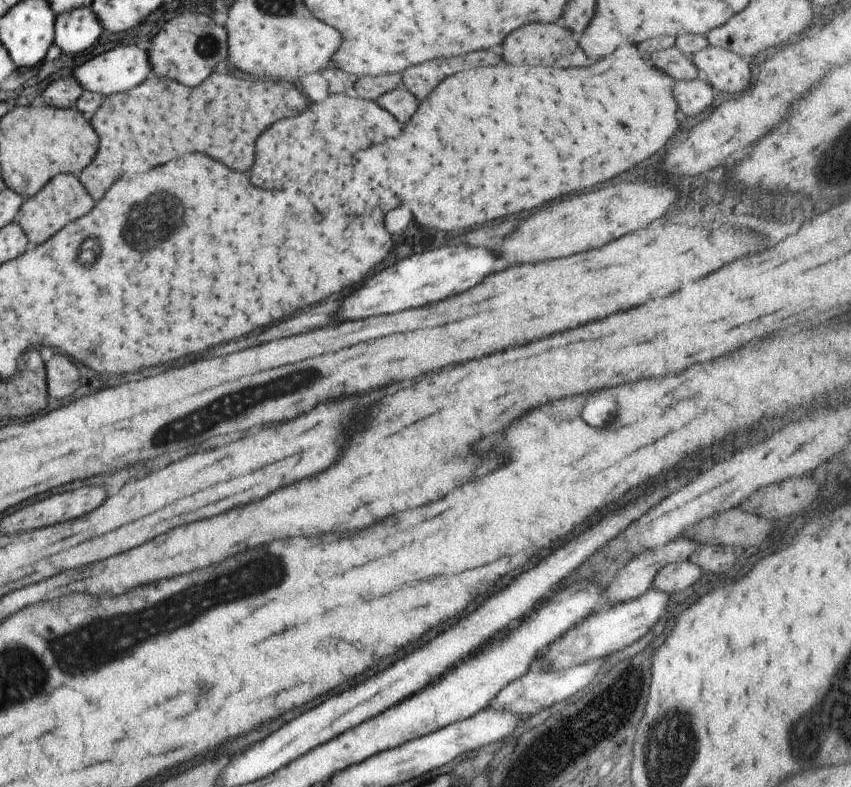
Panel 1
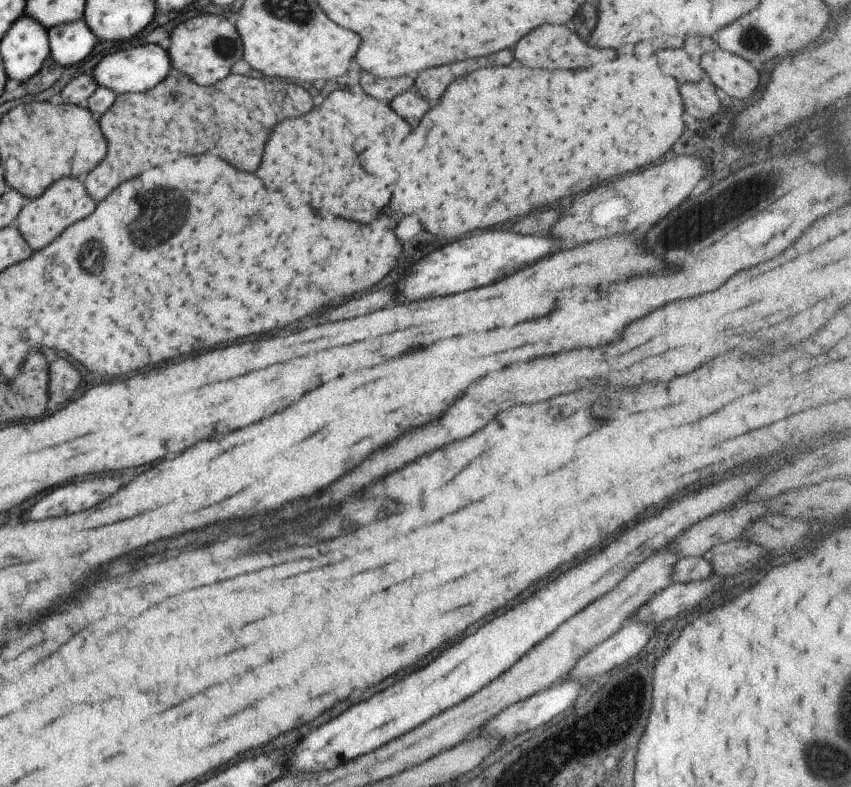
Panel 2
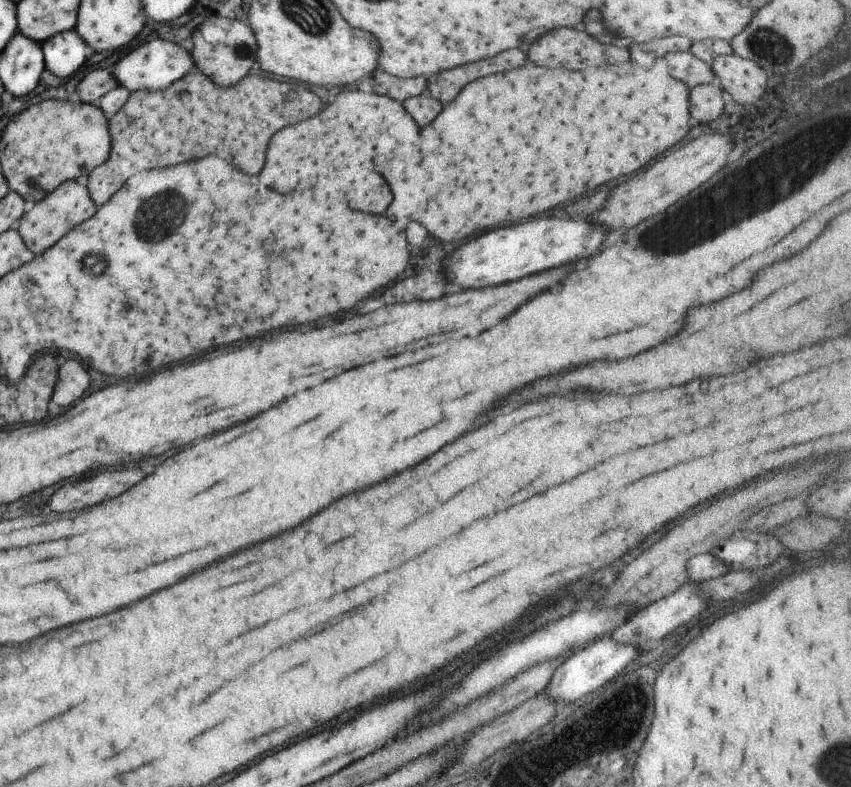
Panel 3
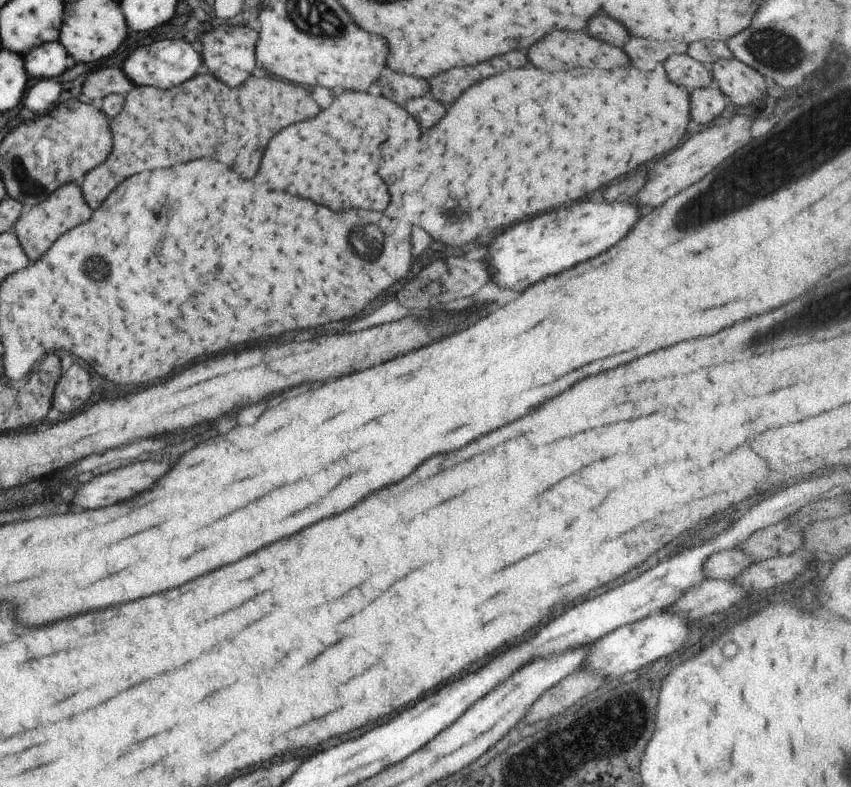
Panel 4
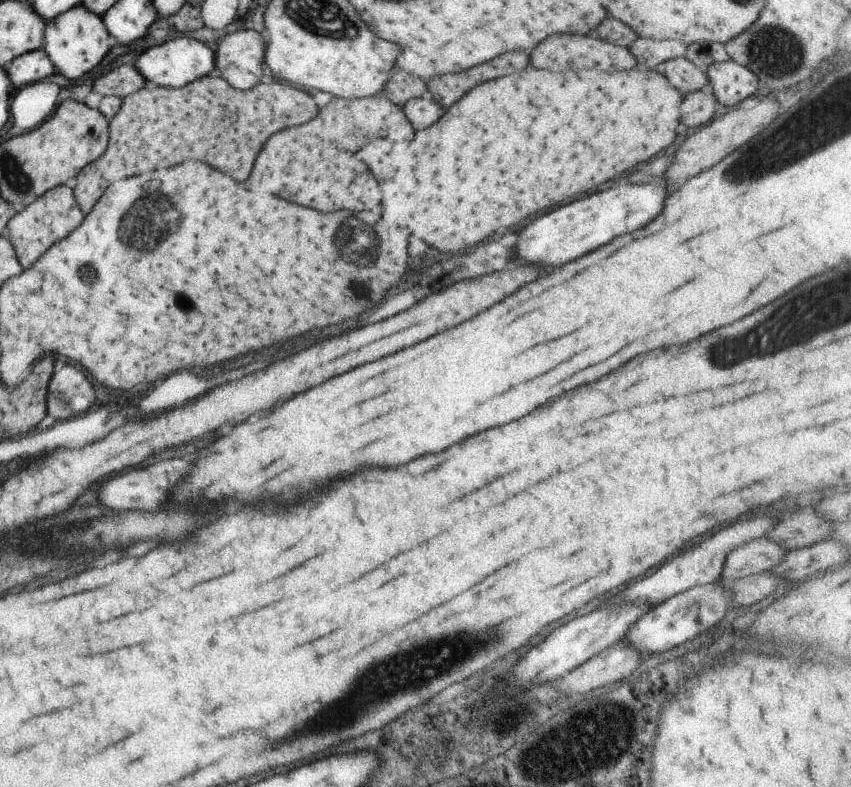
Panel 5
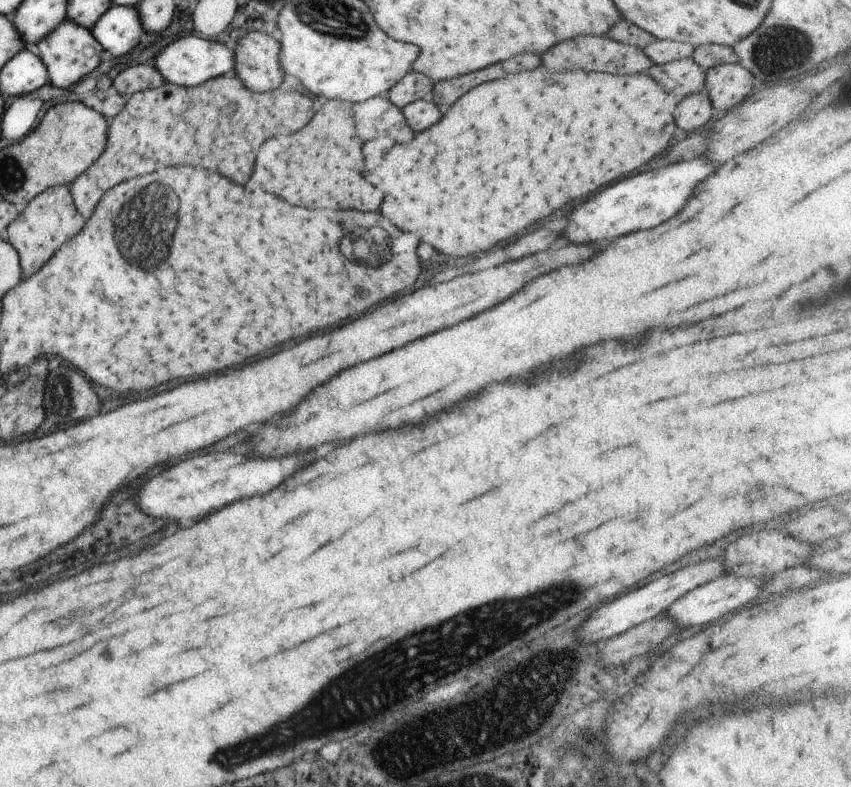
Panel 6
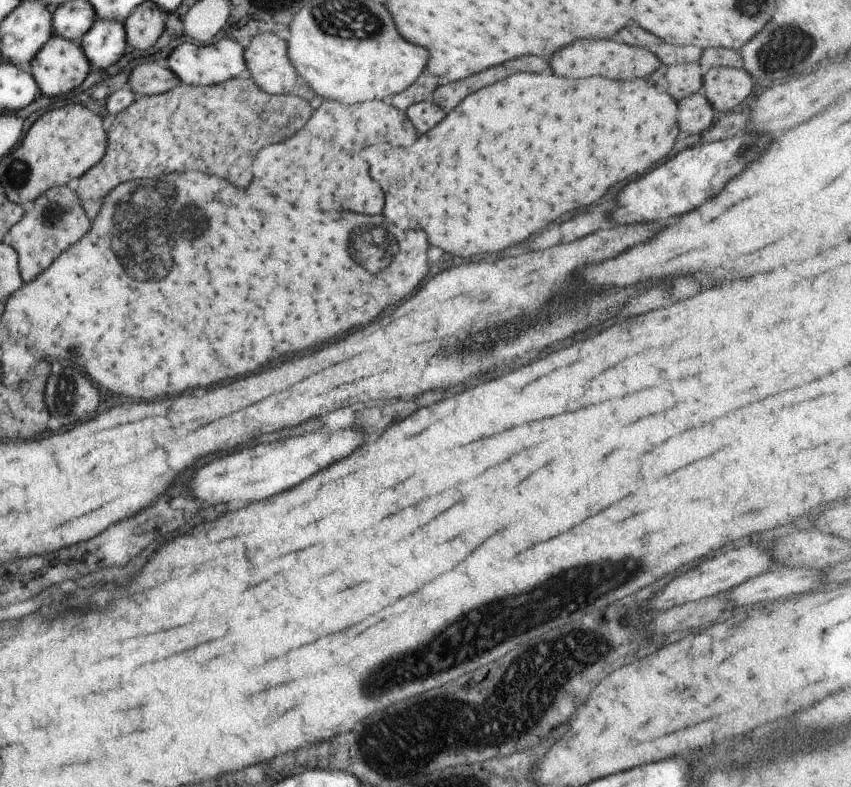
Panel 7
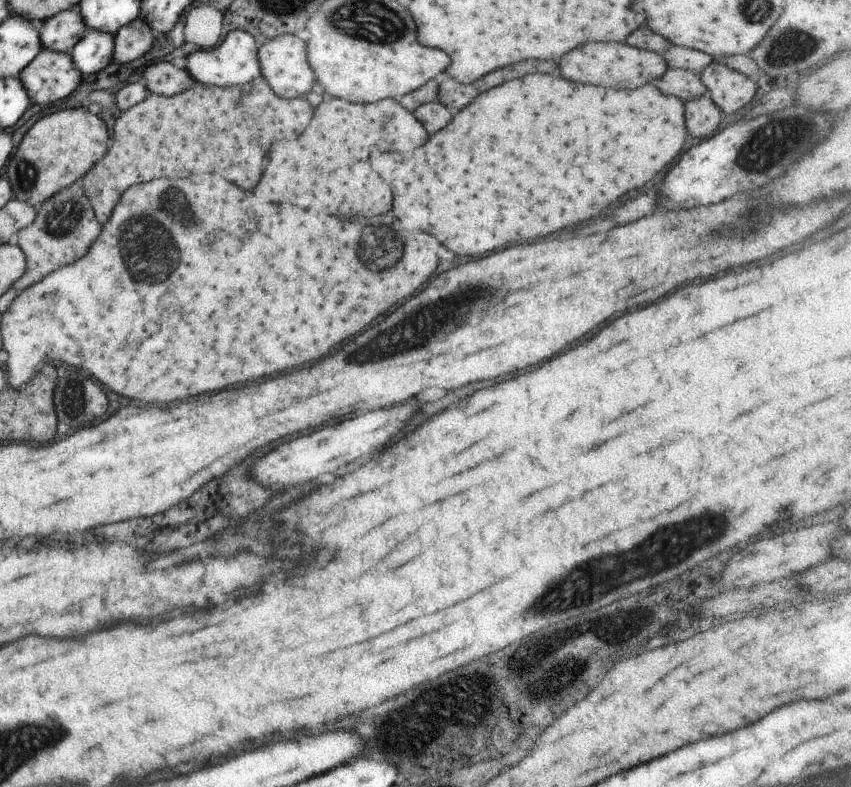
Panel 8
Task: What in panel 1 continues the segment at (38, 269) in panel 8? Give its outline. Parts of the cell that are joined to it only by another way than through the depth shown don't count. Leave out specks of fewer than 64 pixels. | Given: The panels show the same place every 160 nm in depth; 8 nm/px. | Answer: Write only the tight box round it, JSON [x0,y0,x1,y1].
[16,174,95,244]

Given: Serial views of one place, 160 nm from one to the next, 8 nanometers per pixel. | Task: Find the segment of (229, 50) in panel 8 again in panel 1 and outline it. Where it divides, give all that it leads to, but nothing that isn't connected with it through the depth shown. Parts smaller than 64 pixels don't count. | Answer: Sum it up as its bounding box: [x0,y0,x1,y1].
[72,44,152,96]

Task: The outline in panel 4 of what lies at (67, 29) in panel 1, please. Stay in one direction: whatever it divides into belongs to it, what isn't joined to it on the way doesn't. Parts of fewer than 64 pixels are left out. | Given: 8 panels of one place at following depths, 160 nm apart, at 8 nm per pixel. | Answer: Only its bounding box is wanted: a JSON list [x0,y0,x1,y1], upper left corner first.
[24,40,70,79]

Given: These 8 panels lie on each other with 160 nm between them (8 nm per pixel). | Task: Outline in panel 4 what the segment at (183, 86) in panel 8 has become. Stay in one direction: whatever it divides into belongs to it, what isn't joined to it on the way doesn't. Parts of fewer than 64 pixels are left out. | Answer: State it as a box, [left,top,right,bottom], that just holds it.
[81,68,134,100]

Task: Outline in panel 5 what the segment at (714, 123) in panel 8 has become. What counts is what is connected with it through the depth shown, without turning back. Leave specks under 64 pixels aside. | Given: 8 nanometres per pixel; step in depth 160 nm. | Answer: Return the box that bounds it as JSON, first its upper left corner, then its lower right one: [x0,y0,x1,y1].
[681,86,718,127]

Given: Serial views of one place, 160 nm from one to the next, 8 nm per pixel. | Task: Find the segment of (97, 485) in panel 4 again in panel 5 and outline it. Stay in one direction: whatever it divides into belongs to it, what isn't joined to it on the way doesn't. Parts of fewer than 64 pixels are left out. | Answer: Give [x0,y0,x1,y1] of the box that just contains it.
[98,460,188,510]

